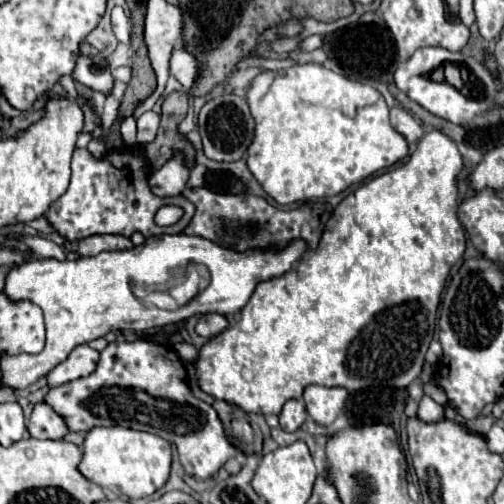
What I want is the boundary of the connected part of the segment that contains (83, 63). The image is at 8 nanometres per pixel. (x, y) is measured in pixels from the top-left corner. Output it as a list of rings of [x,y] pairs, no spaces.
[[[77,53],[77,61],[71,77],[83,83],[85,87],[89,87],[91,91],[99,91],[103,95],[111,95],[113,83],[115,83],[113,73],[101,53],[99,55]]]

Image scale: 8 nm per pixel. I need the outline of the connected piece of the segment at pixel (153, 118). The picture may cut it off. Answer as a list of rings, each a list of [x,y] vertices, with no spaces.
[[[147,111],[137,119],[137,139],[141,145],[151,143],[157,137],[159,129],[159,115],[155,111]]]

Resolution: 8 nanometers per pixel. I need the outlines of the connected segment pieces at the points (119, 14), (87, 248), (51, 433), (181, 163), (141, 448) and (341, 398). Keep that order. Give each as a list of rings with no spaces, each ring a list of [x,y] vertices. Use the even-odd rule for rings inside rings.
[[[121,7],[113,9],[111,13],[111,21],[113,21],[113,33],[121,43],[129,43],[129,33],[131,33],[131,19],[123,13]]]
[[[91,235],[79,241],[79,255],[91,257],[101,251],[115,251],[115,249],[131,249],[133,243],[129,237],[123,235]]]
[[[43,401],[35,405],[27,423],[27,431],[35,439],[63,439],[69,433],[63,417],[55,415],[55,411]]]
[[[177,151],[159,171],[151,173],[151,179],[149,179],[151,191],[159,197],[181,195],[189,181],[189,171],[191,169],[185,163],[185,155]]]
[[[93,427],[83,443],[83,461],[79,471],[93,483],[127,499],[151,497],[159,491],[171,469],[171,445],[153,433],[125,427]]]
[[[309,385],[305,389],[305,407],[311,419],[323,427],[331,425],[347,399],[347,391],[341,387],[321,387],[321,385]]]

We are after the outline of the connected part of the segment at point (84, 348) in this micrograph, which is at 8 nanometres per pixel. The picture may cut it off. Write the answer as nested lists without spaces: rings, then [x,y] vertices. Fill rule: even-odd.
[[[77,345],[63,363],[59,363],[53,371],[49,371],[47,375],[49,387],[57,387],[67,381],[91,375],[97,367],[97,361],[99,353],[95,349],[91,349],[89,345]]]

